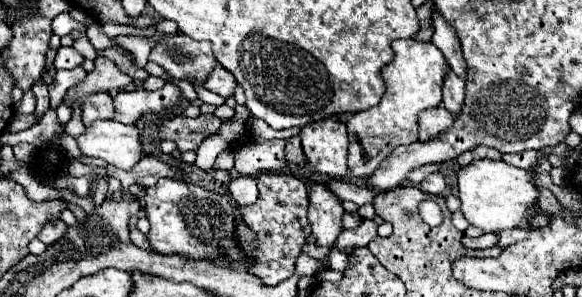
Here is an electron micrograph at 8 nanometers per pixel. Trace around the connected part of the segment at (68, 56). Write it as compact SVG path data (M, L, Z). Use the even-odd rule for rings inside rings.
M60 46L58 52L56 52L56 60L54 60L54 66L56 70L66 70L66 68L76 68L84 62L84 56L78 54L72 46L70 48L64 48Z

